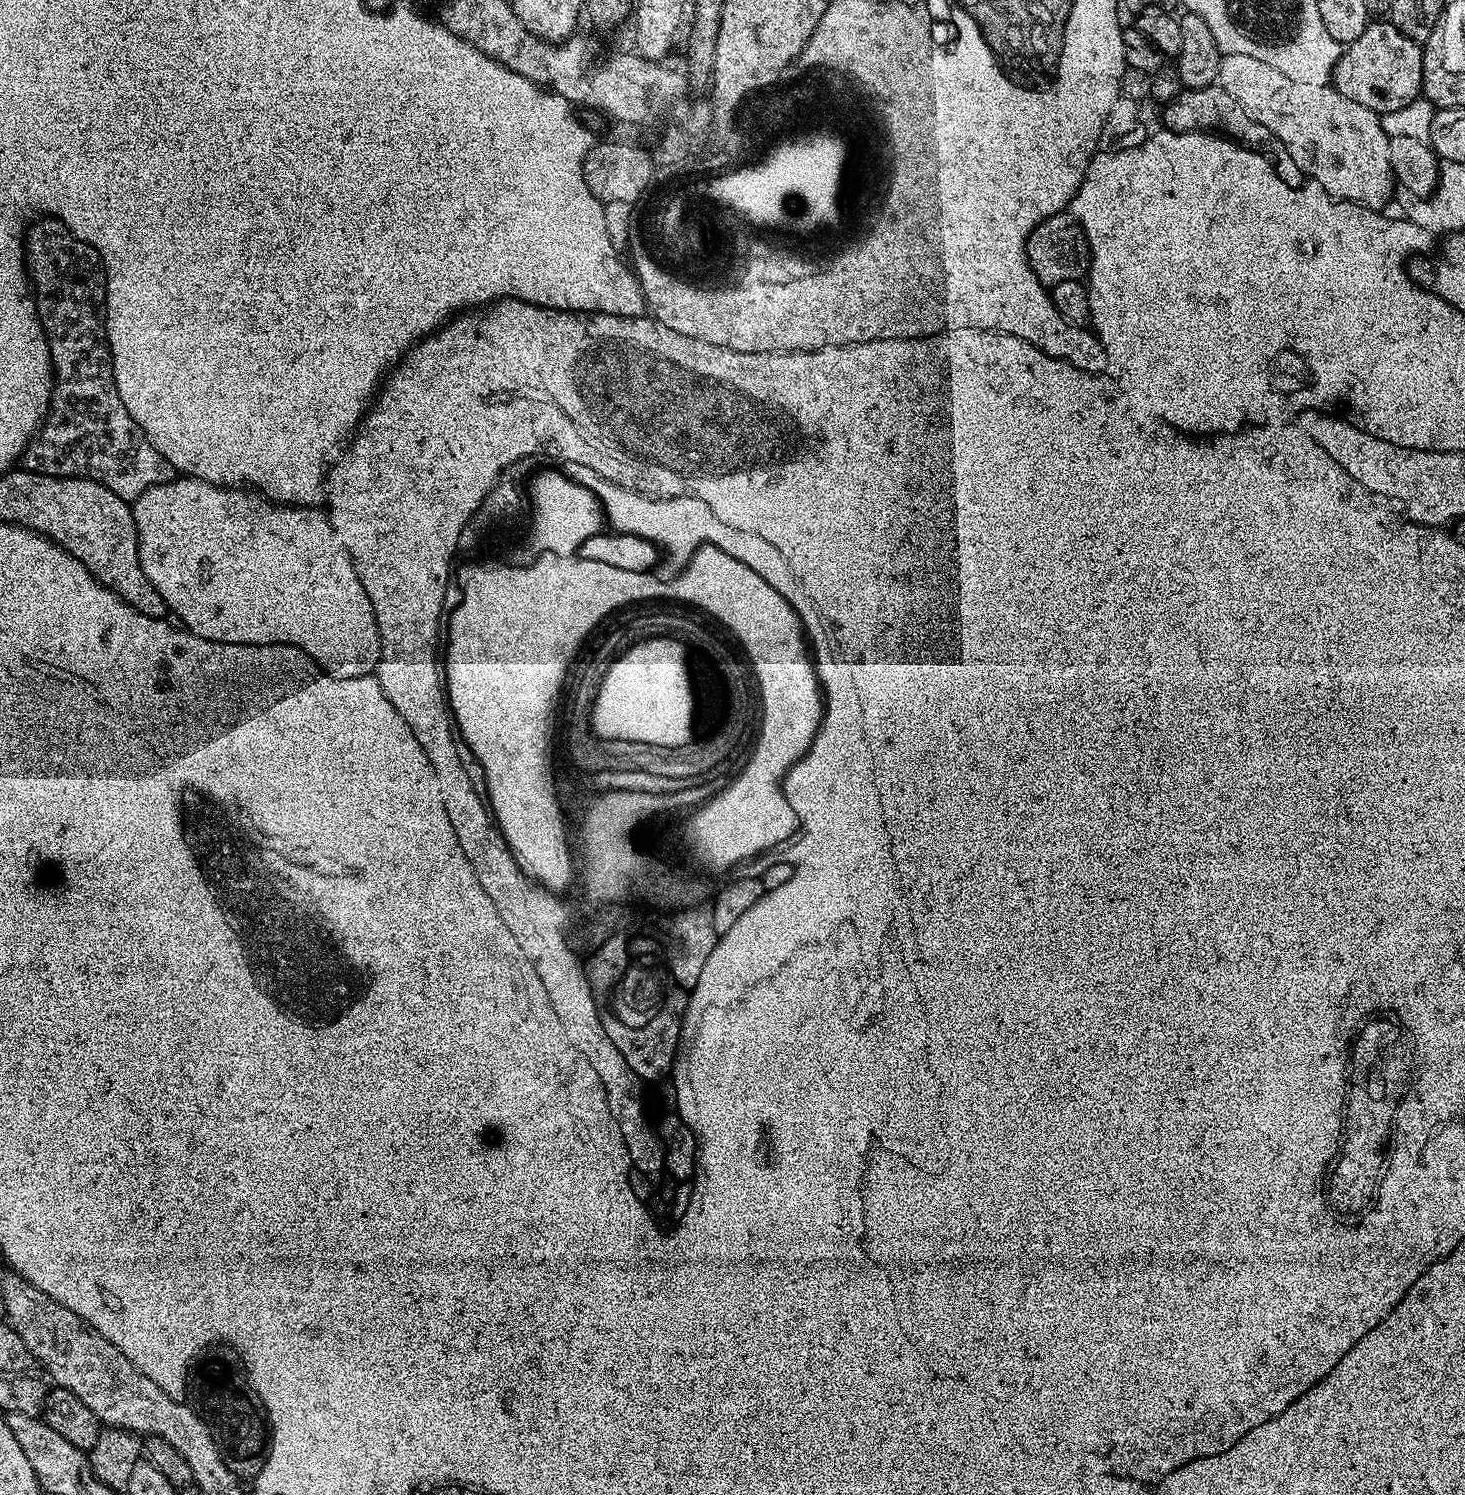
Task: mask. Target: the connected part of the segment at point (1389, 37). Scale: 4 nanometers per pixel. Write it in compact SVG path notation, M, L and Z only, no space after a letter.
M1372 22L1366 30L1362 30L1362 34L1358 34L1358 38L1354 38L1352 44L1341 51L1330 84L1338 90L1338 94L1342 94L1342 98L1350 98L1350 102L1358 102L1358 106L1366 106L1378 114L1403 112L1406 106L1413 104L1421 95L1423 57L1423 47L1406 38L1406 34L1402 34L1402 30L1398 30L1392 23Z

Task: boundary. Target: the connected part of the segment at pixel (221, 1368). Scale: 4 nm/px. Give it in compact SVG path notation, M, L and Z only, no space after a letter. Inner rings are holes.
M213 1347L199 1364L194 1372L194 1392L196 1388L197 1396L197 1400L194 1400L195 1407L212 1432L214 1442L229 1470L238 1478L255 1478L266 1462L270 1443L264 1404L252 1389L244 1365L231 1347Z

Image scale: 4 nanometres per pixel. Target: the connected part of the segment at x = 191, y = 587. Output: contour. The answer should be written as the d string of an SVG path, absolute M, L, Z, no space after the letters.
M173 478L164 484L156 484L143 492L137 500L131 501L131 506L136 523L138 558L142 562L142 570L146 570L146 578L154 582L154 590L162 594L164 608L171 615L173 612L177 616L175 619L187 631L193 632L198 638L223 644L289 644L302 649L319 668L329 672L334 678L362 678L375 673L380 665L380 635L376 615L370 598L354 570L354 562L346 546L342 546L342 538L338 538L332 521L328 519L327 511L319 507L301 508L295 504L281 504L252 490L225 488L216 482L191 478Z

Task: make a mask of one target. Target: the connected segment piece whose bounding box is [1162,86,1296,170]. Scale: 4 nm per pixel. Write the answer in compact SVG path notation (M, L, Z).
M1222 87L1189 88L1181 91L1180 95L1174 97L1169 104L1163 105L1162 112L1164 112L1163 127L1167 131L1219 134L1250 149L1251 152L1262 154L1273 166L1290 170L1296 168L1294 158L1290 158L1286 146L1282 146L1280 139L1270 134L1270 130L1266 130L1262 122L1254 122L1254 118L1250 118L1250 114L1246 114L1246 110L1242 110L1242 106L1238 106L1238 102L1234 102L1234 98L1230 98L1230 94L1226 94L1226 90Z

